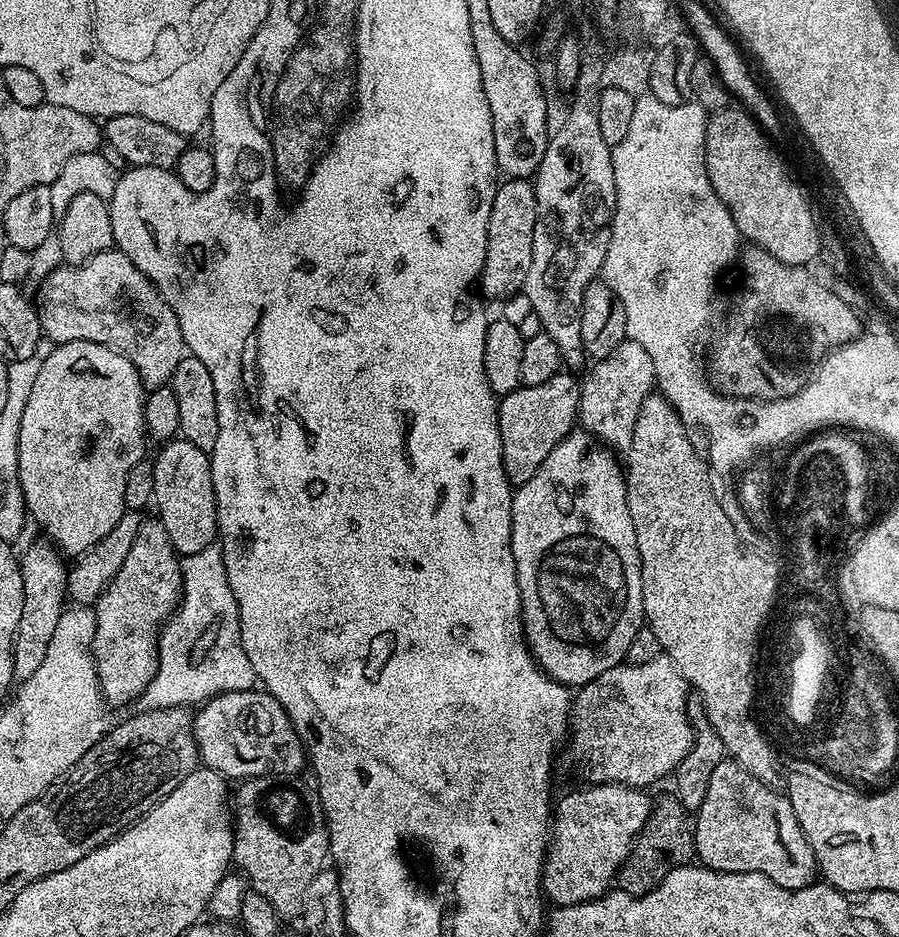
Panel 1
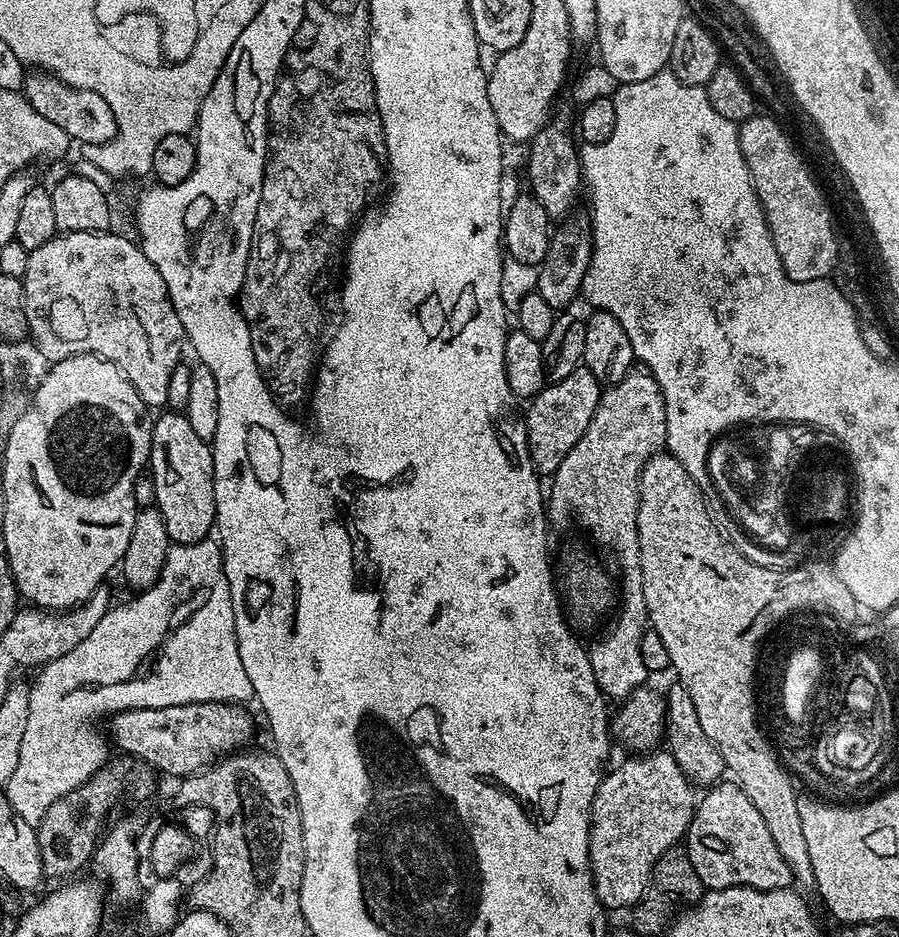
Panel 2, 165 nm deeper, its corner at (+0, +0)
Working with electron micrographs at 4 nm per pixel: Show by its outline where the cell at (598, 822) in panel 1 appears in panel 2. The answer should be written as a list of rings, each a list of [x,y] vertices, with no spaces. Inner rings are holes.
[[[653,750],[624,760],[601,780],[592,803],[592,825],[588,835],[588,861],[592,867],[592,881],[596,897],[605,909],[631,909],[649,891],[652,867],[662,858],[667,848],[677,847],[685,839],[692,815],[696,813],[697,793],[672,757],[671,751]]]

